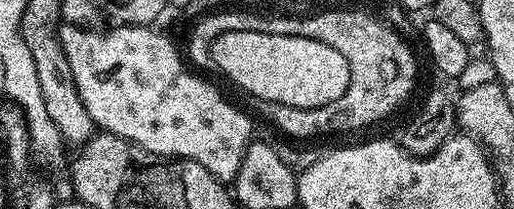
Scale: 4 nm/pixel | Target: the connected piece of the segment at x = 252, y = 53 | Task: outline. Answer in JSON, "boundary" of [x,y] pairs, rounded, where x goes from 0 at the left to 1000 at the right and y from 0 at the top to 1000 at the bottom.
{"boundary":[[[446,148],[407,211],[416,301],[465,416],[510,493],[562,512],[628,512],[677,426],[681,335],[669,254],[589,167]]]}

